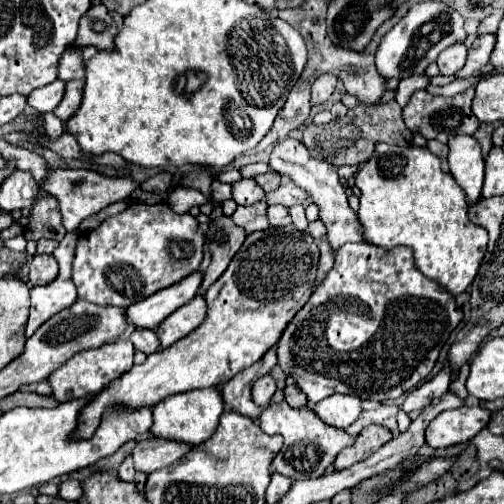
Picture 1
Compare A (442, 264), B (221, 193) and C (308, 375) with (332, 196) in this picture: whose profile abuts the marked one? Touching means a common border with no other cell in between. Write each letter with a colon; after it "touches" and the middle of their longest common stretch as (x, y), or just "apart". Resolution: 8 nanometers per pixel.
A: touches (359, 226)
B: apart
C: touches (348, 241)

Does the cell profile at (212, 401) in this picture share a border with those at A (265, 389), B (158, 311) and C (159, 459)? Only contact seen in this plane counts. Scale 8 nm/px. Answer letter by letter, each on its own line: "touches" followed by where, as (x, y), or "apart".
A: apart
B: apart
C: touches (170, 440)

